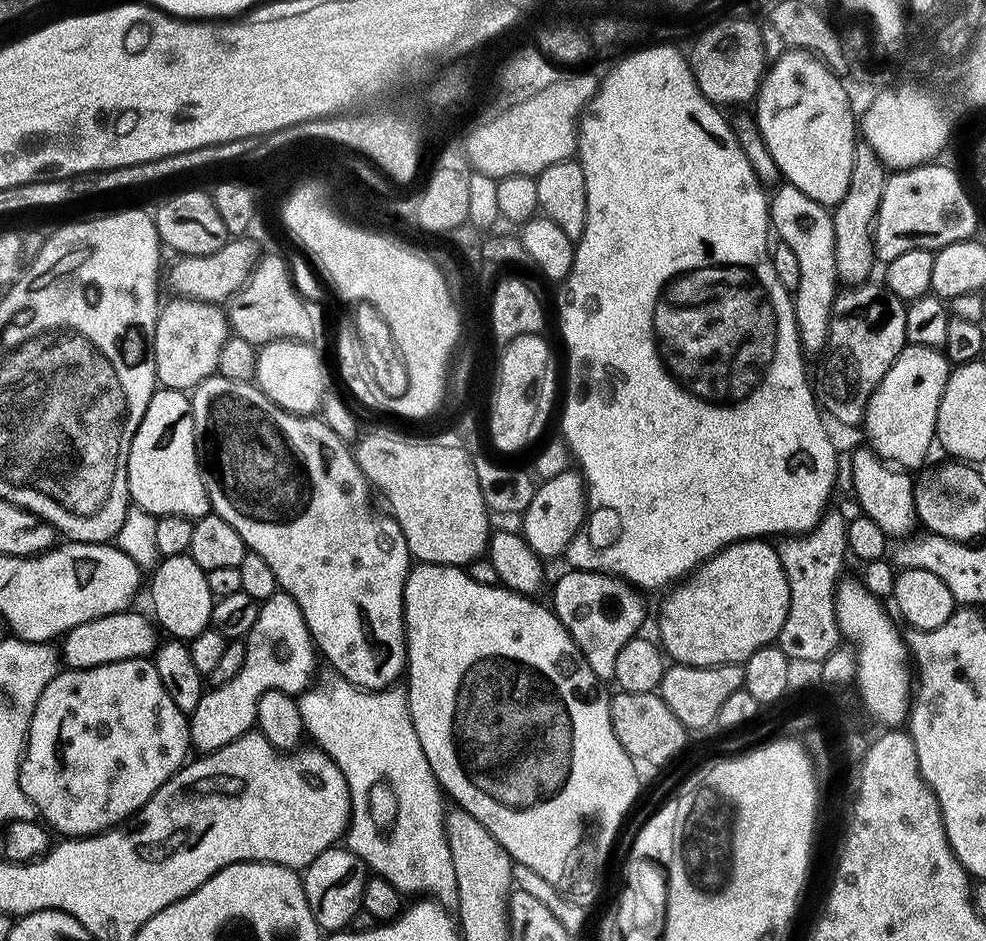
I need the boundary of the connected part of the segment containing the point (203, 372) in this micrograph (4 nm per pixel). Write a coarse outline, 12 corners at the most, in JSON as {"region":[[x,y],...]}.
{"region":[[172,298],[152,339],[157,383],[192,391],[229,335],[219,305]]}

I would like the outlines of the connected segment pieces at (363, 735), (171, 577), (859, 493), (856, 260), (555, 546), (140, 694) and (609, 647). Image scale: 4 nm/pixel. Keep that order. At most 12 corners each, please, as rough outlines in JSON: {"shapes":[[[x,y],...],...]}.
{"shapes":[[[400,686],[299,693],[338,766],[348,851],[412,898],[451,897],[446,798]],[[188,555],[151,569],[152,612],[169,637],[210,628],[208,573]],[[871,446],[852,452],[859,511],[890,538],[917,527],[914,480]],[[857,141],[850,186],[833,207],[841,283],[869,281],[872,228],[888,177]],[[579,471],[543,481],[522,513],[541,558],[565,555],[586,524]],[[153,661],[57,671],[20,788],[64,838],[190,756]],[[568,570],[550,607],[600,681],[641,631],[643,598],[603,570]]]}

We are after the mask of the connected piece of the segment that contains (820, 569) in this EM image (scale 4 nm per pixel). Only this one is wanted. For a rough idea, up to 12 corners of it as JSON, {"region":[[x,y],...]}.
{"region":[[847,515],[777,549],[790,589],[776,644],[822,663],[840,646]]}

